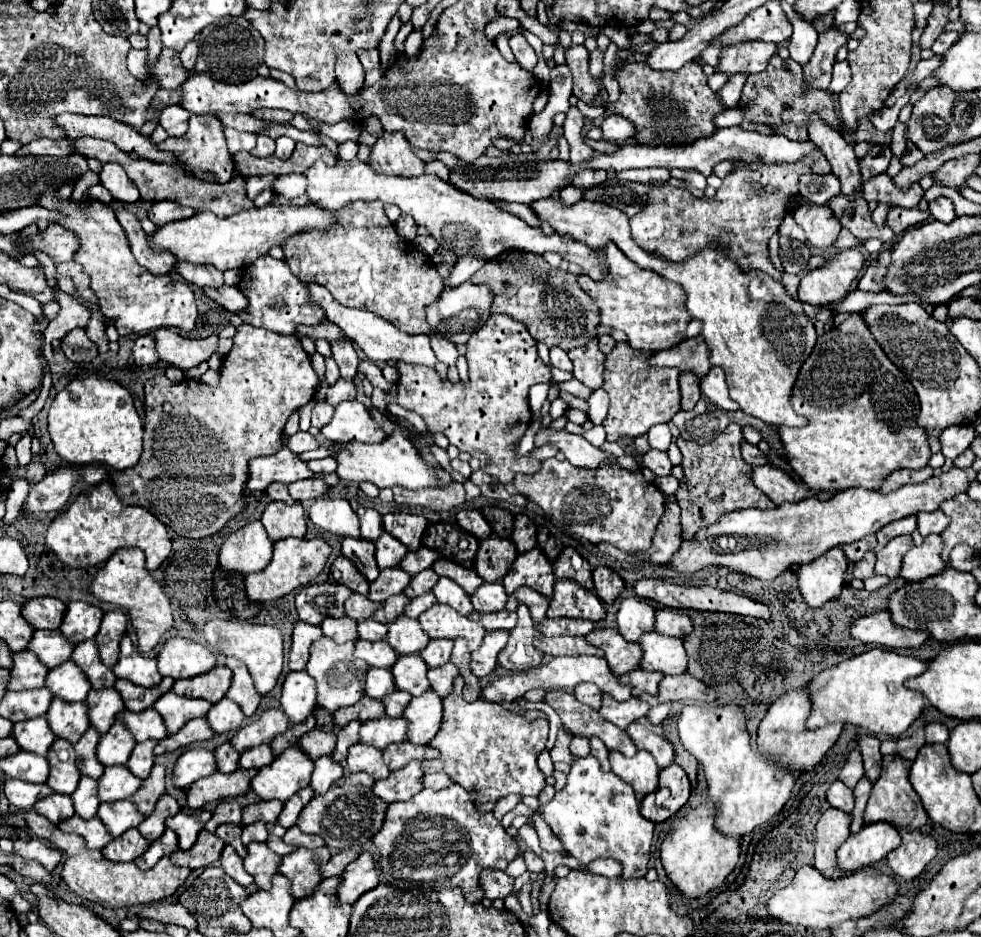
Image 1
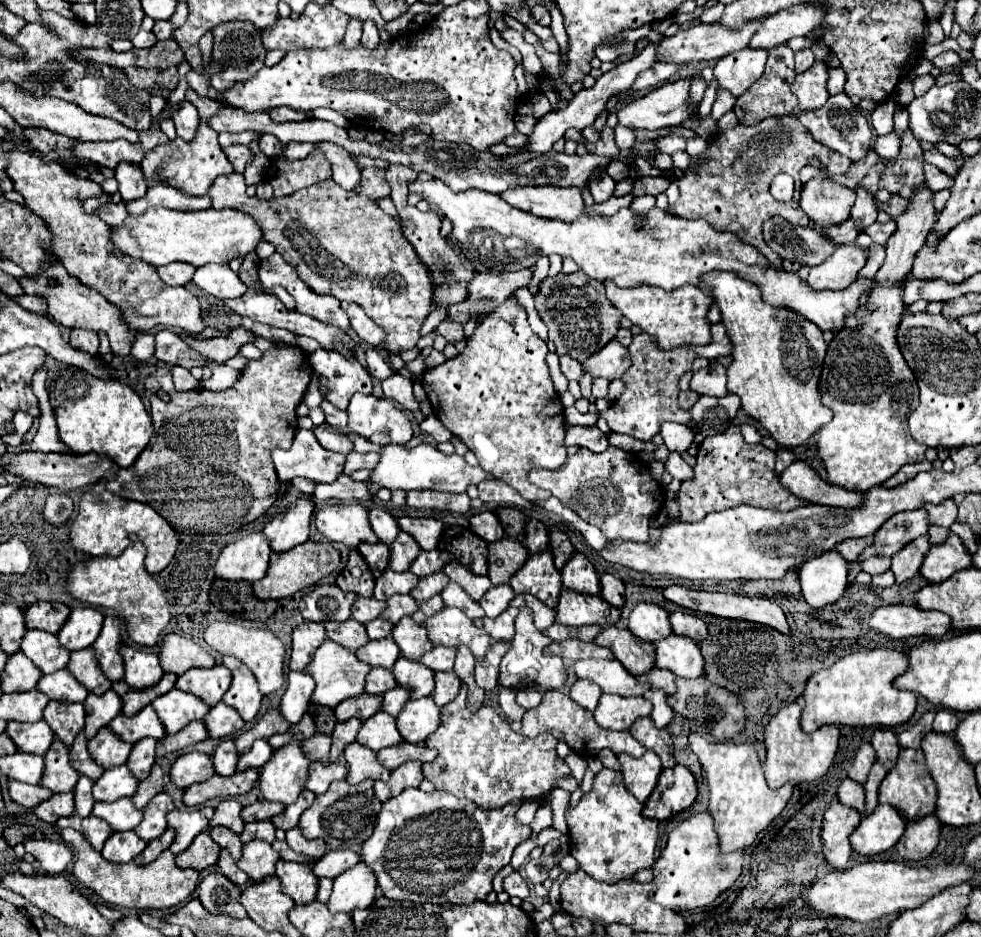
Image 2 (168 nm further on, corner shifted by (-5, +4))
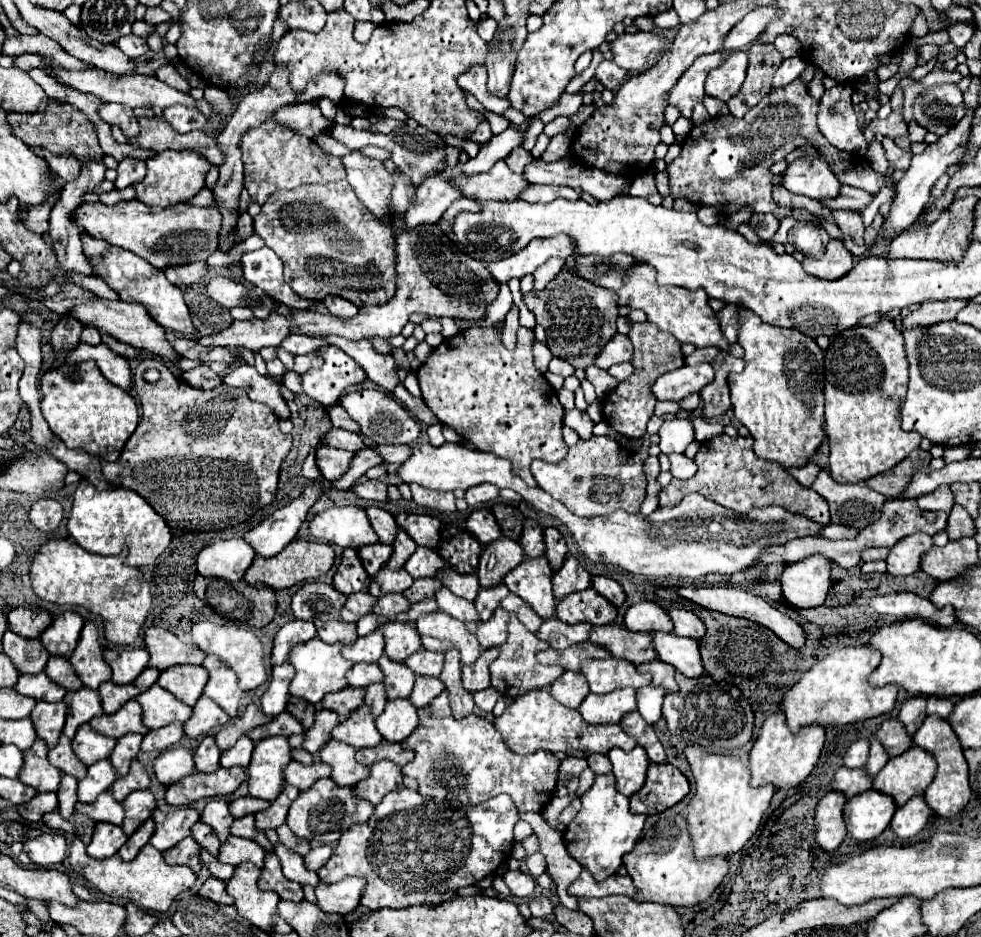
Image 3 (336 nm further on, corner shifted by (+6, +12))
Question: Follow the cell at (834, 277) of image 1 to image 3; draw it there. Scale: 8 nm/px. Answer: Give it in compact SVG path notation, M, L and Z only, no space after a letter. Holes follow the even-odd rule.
M830 240L824 256L820 260L804 258L802 266L812 276L818 276L824 280L836 280L836 278L842 278L844 274L848 274L848 270L852 270L854 260L842 240Z

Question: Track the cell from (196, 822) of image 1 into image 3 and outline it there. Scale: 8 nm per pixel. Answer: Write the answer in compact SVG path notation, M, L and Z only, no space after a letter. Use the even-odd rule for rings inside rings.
M176 808L174 812L154 810L152 818L156 824L156 832L150 838L150 844L160 852L166 852L182 838L190 836L190 828L200 820L200 814L194 808Z

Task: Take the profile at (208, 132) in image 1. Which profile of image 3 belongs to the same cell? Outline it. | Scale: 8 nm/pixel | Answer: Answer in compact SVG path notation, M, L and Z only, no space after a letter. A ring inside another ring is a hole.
M164 150L152 158L146 158L146 166L148 172L144 180L134 184L138 192L136 198L152 206L170 206L192 198L204 188L204 178L212 168L212 162L208 162L208 158L204 158L202 154L196 154L196 150Z

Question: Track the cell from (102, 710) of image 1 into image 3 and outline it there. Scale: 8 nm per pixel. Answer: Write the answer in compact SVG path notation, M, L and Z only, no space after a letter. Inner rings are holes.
M80 688L76 692L68 692L64 702L68 704L68 716L66 716L66 726L64 726L64 734L68 734L68 738L72 740L76 730L86 724L88 720L92 720L94 716L104 714L102 710L102 702L98 696L98 690L88 690L88 688Z

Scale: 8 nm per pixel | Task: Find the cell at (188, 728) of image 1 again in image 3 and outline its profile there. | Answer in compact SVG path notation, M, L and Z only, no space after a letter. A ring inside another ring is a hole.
M172 722L164 728L150 730L142 740L142 750L144 752L152 752L152 750L164 752L166 748L174 746L182 736L184 736L184 724L182 722Z

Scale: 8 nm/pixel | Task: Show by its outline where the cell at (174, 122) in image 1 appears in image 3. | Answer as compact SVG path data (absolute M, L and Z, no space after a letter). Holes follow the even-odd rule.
M170 106L170 108L166 108L164 118L180 134L186 134L186 132L192 132L192 130L202 130L204 132L206 124L208 124L208 118L200 110L186 108L186 106Z

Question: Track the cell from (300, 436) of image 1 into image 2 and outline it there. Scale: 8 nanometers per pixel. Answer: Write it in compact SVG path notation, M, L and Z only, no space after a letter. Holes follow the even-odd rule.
M323 428L315 430L315 436L319 438L319 444L331 452L343 452L349 454L353 450L353 442L343 432L329 432Z

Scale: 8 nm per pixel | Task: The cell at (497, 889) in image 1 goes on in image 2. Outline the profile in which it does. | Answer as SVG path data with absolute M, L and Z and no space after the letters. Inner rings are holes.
M513 872L511 876L507 876L503 888L505 888L505 892L509 896L517 896L521 900L527 900L531 896L531 892L529 892L531 888L529 888L529 884L523 880L523 876L519 872Z

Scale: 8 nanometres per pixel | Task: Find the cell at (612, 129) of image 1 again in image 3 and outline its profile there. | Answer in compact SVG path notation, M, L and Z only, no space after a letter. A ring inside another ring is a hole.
M716 52L716 54L708 54L708 56L700 56L696 58L696 62L678 78L676 86L672 86L670 96L668 96L668 104L676 106L682 116L690 116L694 106L698 102L704 100L706 92L704 92L704 80L708 76L708 72L716 66L720 66L720 62L724 60L724 52Z

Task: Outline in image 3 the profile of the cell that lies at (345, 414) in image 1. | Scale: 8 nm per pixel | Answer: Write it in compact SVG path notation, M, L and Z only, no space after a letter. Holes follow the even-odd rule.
M354 390L346 394L340 402L354 422L360 426L360 434L374 444L412 444L420 434L420 424L396 402L396 398L382 390Z

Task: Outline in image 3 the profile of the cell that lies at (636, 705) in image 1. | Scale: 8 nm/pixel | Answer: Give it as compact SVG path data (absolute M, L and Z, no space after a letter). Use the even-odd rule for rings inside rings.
M620 688L608 694L588 694L578 712L588 724L618 724L620 718L636 710L636 690Z

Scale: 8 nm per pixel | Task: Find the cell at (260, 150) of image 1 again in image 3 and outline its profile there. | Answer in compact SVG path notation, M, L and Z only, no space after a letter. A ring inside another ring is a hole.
M268 118L262 126L248 130L248 134L244 134L240 140L240 148L244 160L244 186L248 186L252 200L258 204L264 204L270 194L282 188L292 190L304 184L328 184L346 178L338 156L326 154L310 138L272 122L272 118Z

